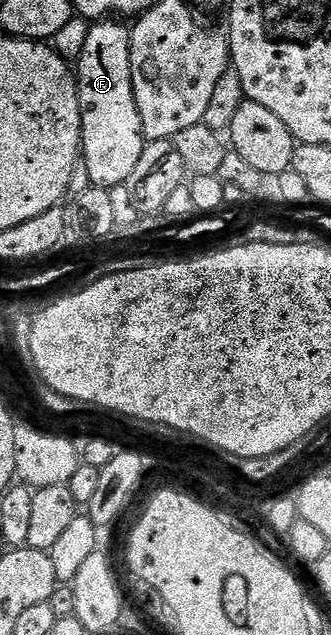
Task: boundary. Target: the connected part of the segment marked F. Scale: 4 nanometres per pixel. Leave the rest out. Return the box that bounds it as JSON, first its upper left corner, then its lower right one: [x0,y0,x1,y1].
[76,19,146,190]

